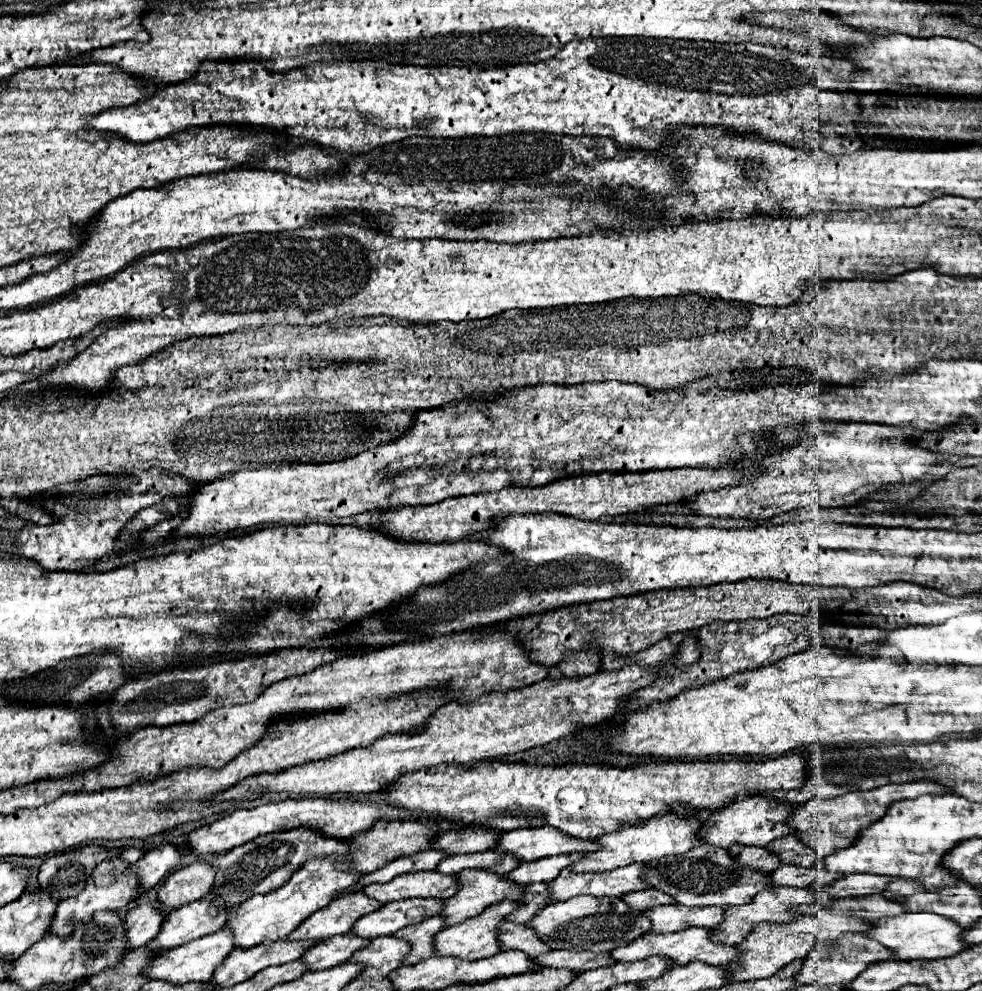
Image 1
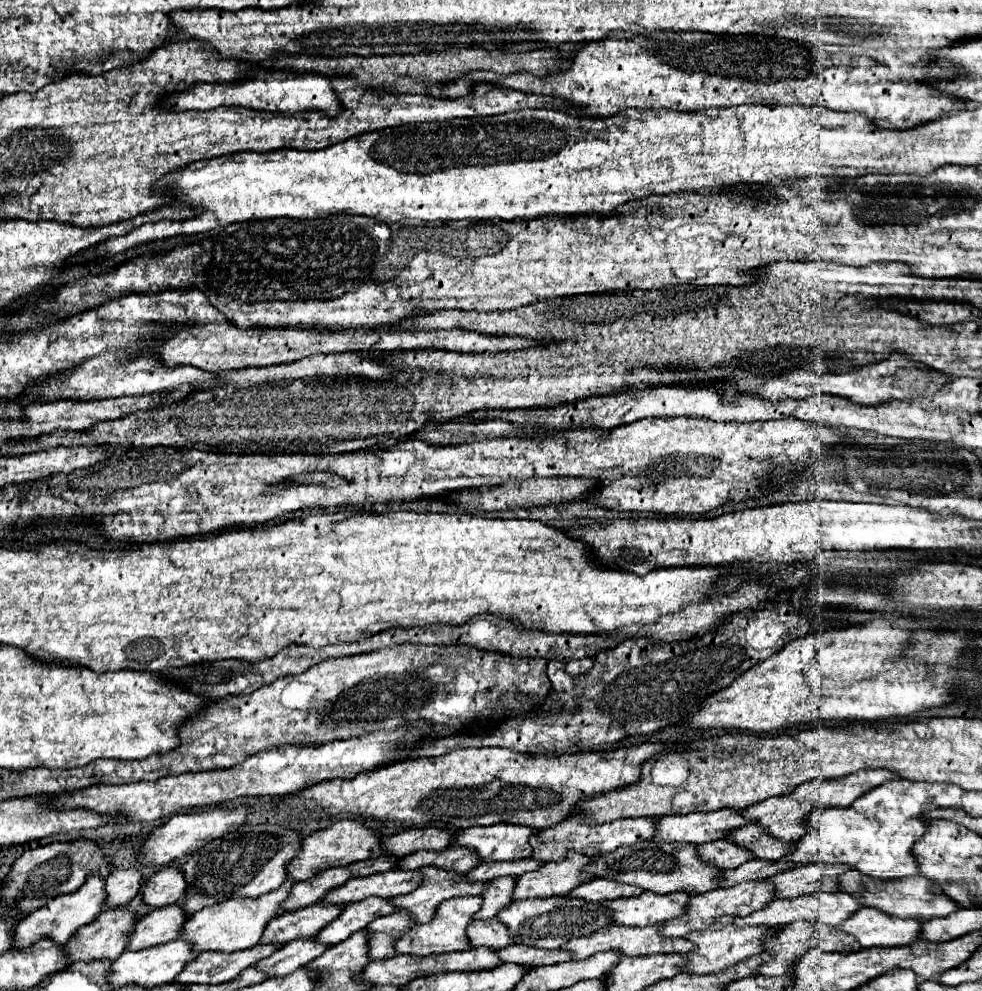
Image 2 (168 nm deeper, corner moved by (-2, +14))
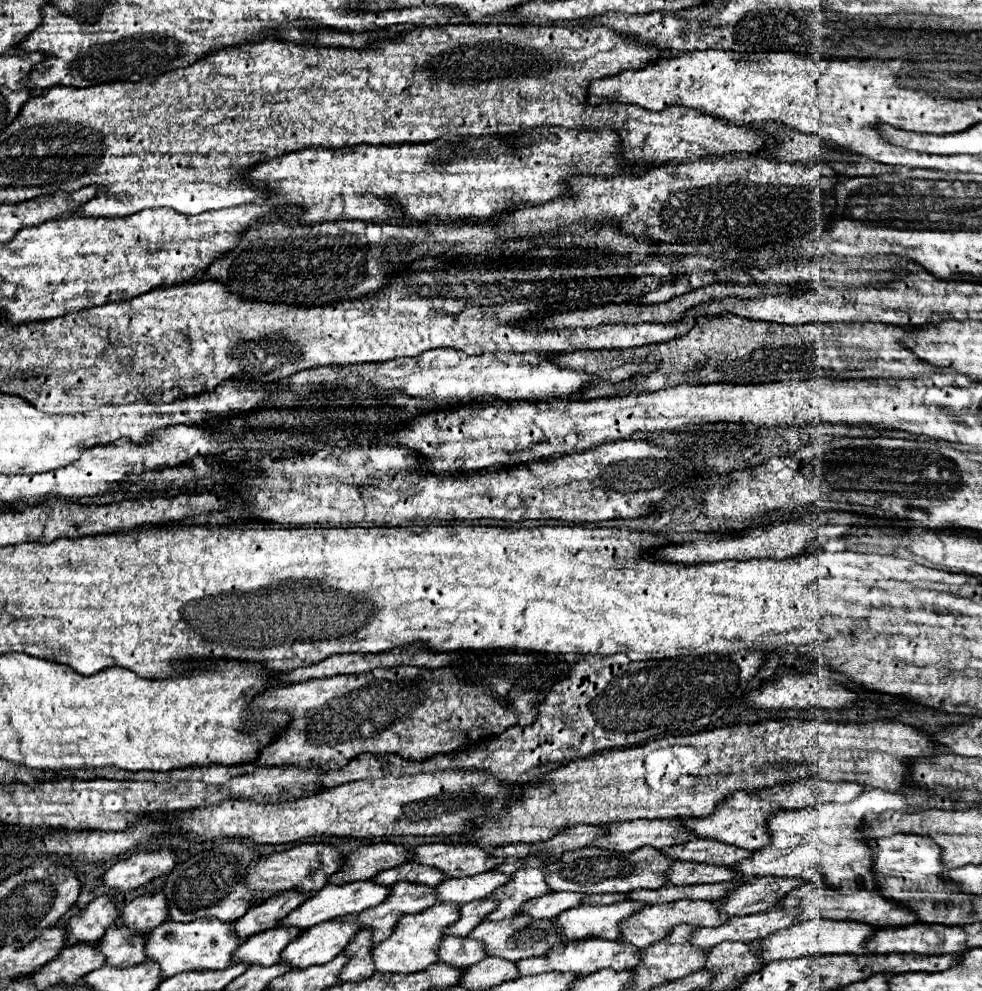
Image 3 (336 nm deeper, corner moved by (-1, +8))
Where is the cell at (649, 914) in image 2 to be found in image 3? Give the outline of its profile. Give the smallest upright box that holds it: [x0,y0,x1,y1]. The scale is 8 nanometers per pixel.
[551,900,645,942]

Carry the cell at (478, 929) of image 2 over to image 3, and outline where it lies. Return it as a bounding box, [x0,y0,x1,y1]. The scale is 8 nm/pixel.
[439,936,483,970]

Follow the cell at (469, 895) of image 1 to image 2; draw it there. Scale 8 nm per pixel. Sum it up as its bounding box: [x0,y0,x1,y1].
[392,866,486,924]

